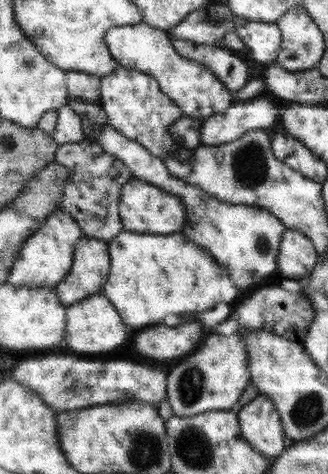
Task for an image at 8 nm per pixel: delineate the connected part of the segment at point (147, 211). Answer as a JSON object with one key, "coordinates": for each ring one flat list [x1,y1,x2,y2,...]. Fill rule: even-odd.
{"coordinates":[[132,176,123,186,119,199,119,214,124,230,143,234,172,234,181,232,186,222,186,207,166,191]]}

